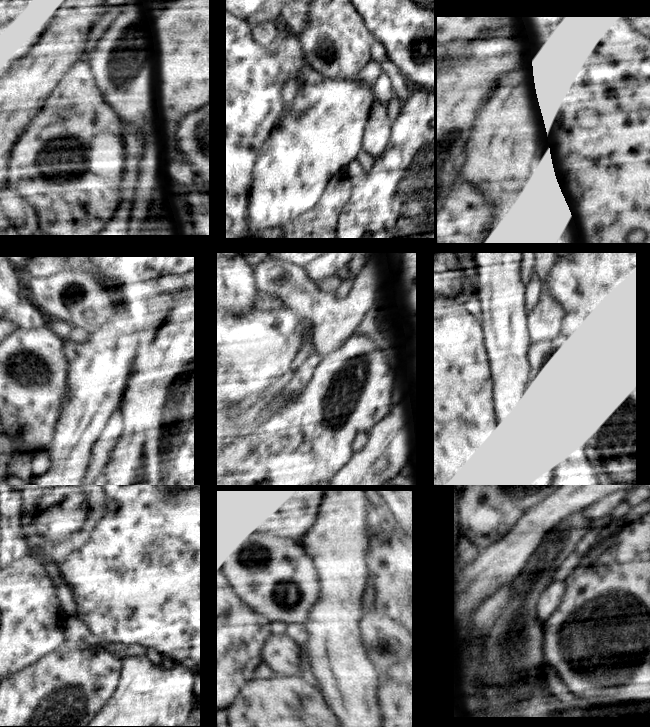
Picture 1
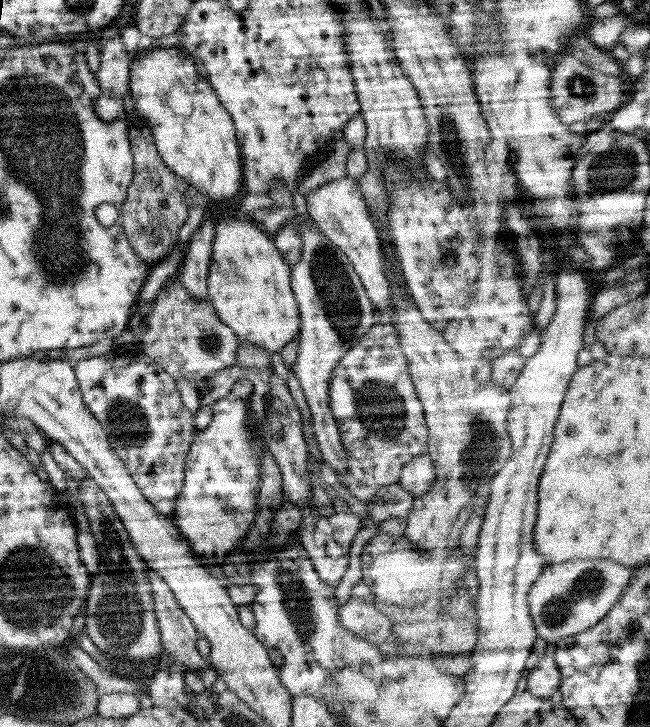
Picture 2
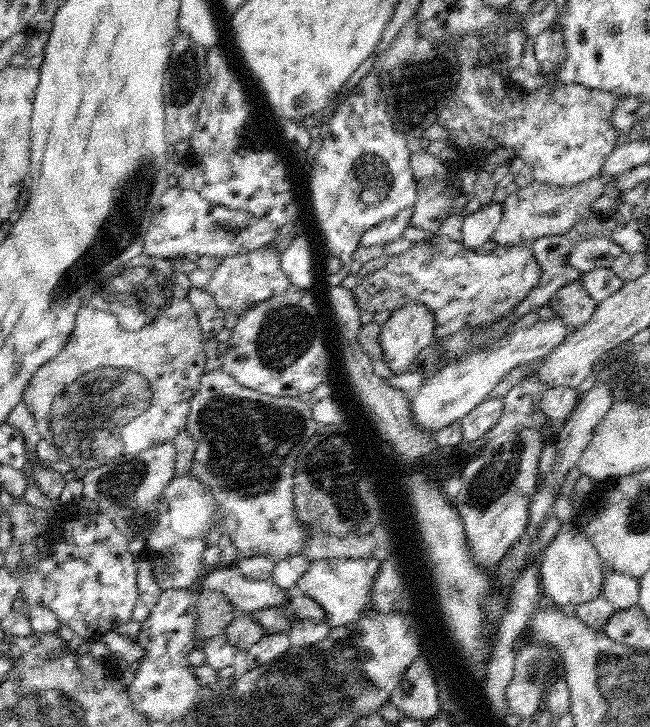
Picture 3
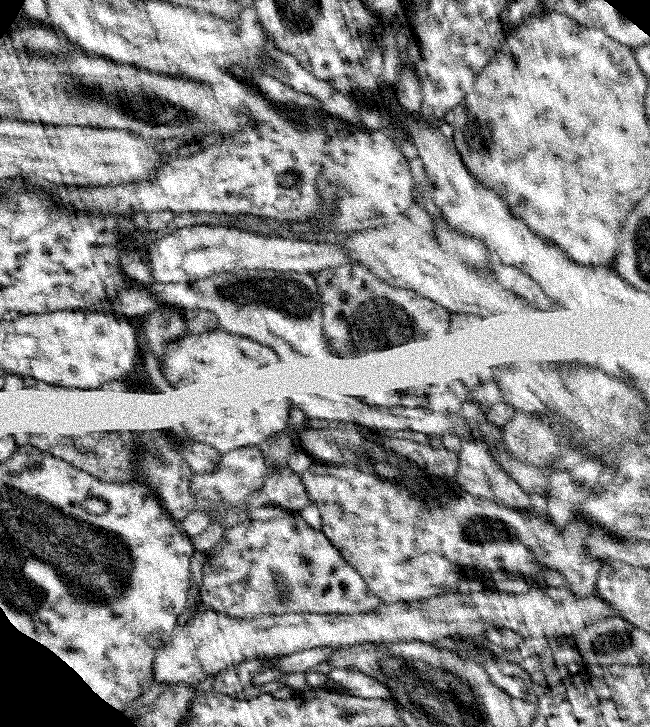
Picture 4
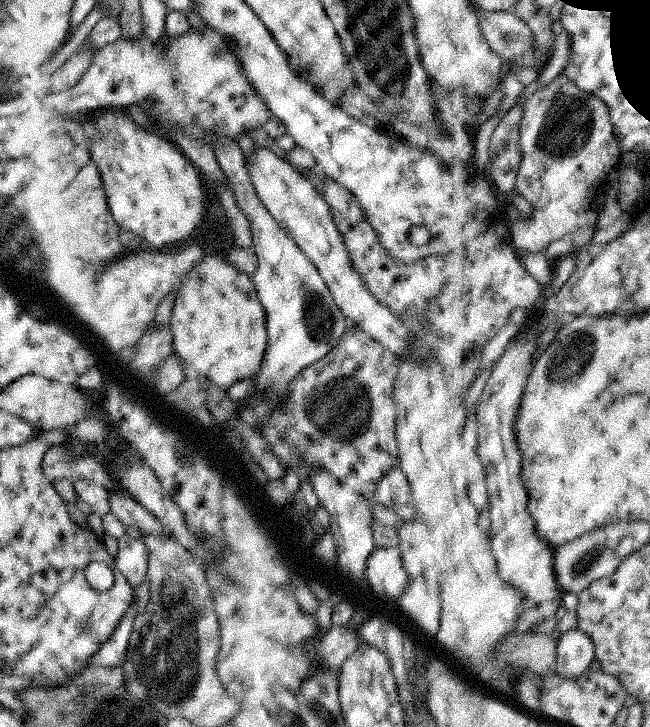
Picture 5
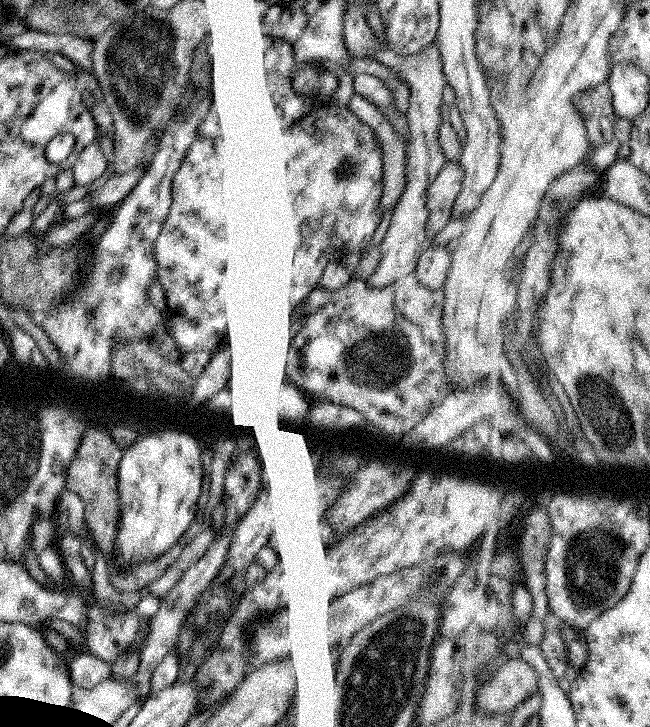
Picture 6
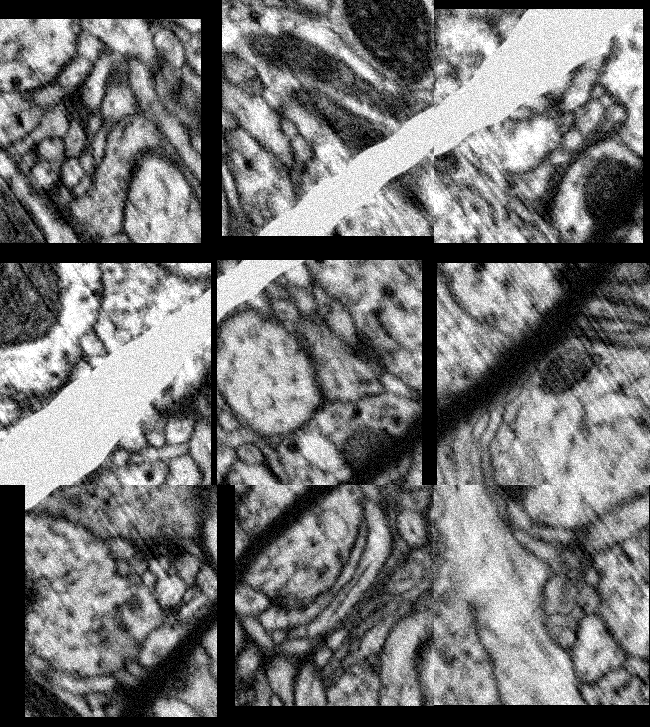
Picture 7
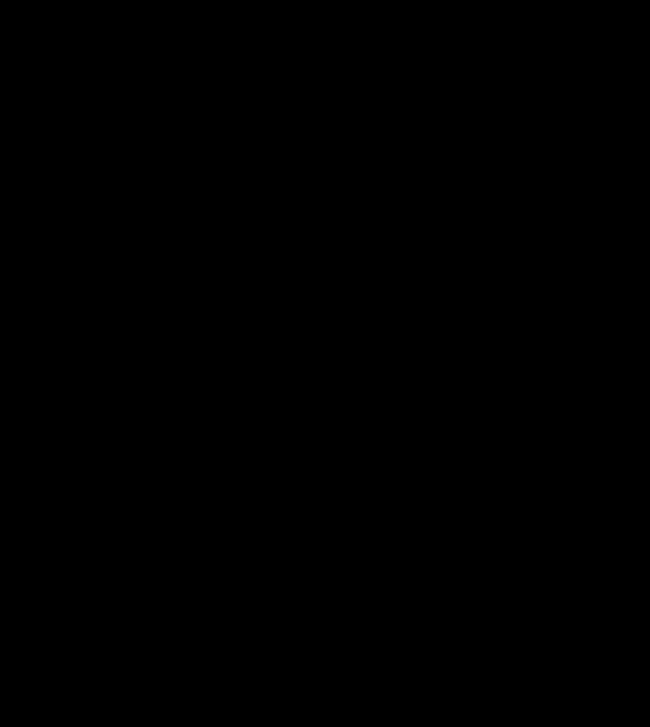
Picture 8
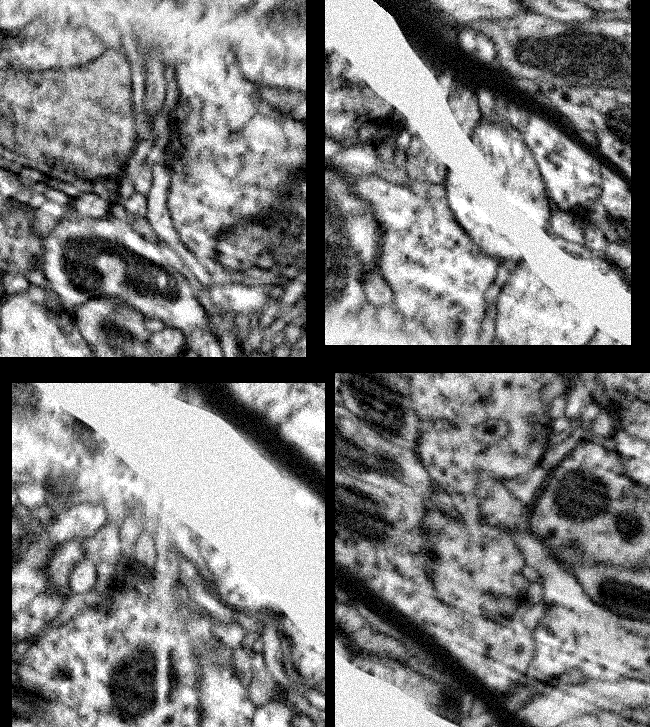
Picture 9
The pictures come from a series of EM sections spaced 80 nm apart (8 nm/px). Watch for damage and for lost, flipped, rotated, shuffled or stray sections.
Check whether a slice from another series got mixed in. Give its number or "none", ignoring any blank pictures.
3

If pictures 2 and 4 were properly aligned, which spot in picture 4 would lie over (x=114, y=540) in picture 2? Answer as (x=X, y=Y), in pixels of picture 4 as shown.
(x=374, y=660)

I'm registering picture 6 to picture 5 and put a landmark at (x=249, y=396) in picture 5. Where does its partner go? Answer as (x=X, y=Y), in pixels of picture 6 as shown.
(x=295, y=373)

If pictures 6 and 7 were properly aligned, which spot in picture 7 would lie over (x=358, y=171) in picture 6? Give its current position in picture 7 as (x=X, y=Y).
(x=333, y=545)

